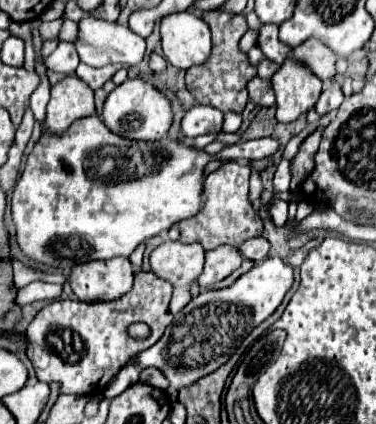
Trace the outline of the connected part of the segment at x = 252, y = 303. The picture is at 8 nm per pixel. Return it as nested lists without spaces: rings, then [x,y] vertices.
[[[265,259],[261,263],[255,263],[253,269],[241,275],[231,287],[199,293],[195,299],[189,301],[189,305],[183,307],[181,313],[173,317],[173,323],[167,327],[165,335],[153,347],[137,355],[137,365],[127,365],[115,375],[109,387],[105,387],[103,395],[107,399],[121,395],[127,387],[139,381],[139,373],[145,367],[153,365],[169,379],[167,395],[171,397],[171,401],[175,401],[181,387],[191,385],[197,379],[219,369],[233,355],[233,347],[237,349],[249,331],[261,325],[269,315],[273,315],[291,285],[293,267],[285,265],[283,259]]]

